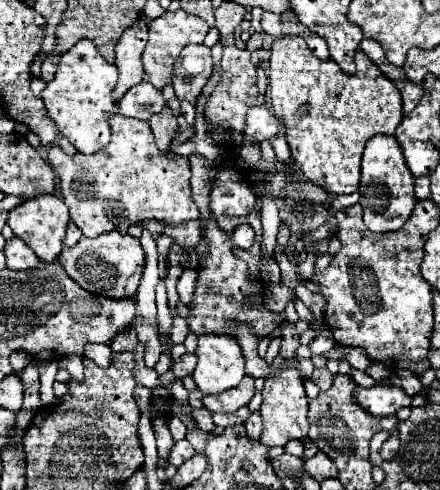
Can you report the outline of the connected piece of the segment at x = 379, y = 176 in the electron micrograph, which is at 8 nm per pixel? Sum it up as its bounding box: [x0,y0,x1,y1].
[361,136,413,232]

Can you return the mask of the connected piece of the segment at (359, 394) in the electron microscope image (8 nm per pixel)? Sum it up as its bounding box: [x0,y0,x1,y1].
[355,384,413,416]

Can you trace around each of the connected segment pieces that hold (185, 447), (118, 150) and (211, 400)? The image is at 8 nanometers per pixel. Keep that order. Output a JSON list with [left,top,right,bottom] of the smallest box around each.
[[169,440,195,466],[47,116,199,238],[203,374,255,412]]

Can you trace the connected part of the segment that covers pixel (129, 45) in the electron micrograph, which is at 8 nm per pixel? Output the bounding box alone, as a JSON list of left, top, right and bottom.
[113,26,147,102]

